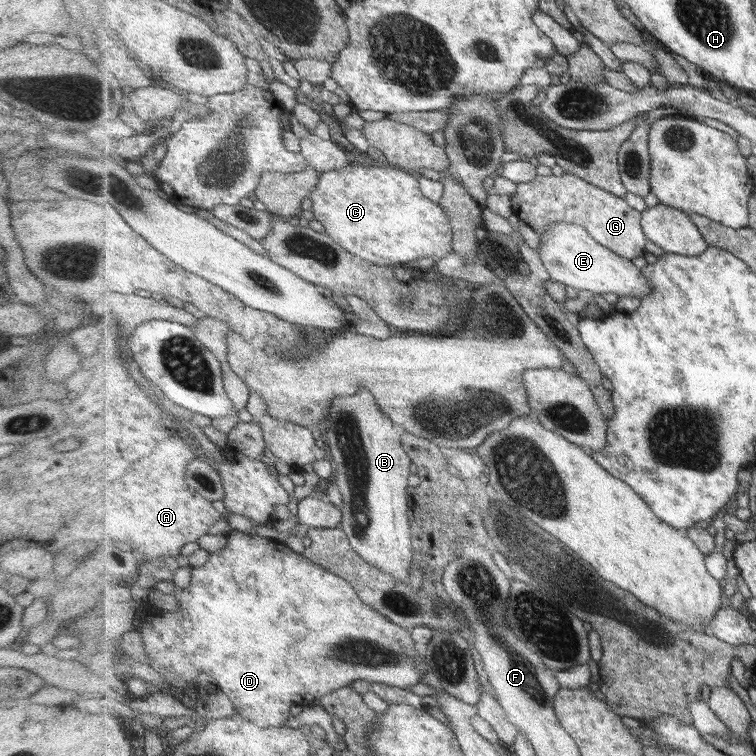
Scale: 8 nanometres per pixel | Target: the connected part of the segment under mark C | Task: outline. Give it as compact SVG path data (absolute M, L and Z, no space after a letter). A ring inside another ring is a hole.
M352 161L342 170L333 170L320 176L319 185L310 195L312 213L334 242L341 244L358 258L379 266L394 266L436 257L445 258L454 250L454 232L448 214L441 205L425 197L419 176L393 166L361 165Z

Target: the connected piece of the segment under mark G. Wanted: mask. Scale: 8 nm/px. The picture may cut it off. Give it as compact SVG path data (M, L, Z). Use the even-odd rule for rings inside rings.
M577 175L537 176L532 182L517 185L512 200L514 216L538 234L545 234L555 222L571 222L584 226L593 239L623 258L648 257L645 252L648 236L642 226L642 212L631 208L620 196L602 190Z

